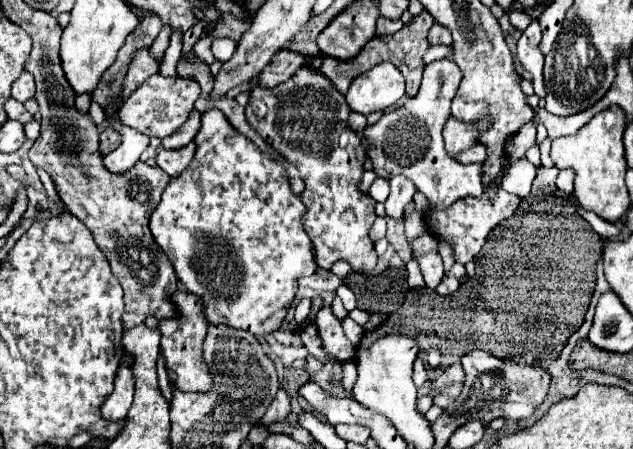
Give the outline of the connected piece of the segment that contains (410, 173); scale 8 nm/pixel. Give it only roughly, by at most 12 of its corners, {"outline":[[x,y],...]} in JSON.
{"outline":[[442,58],[418,94],[366,126],[376,176],[404,174],[444,210],[482,194],[482,166],[448,156],[462,74]]}

